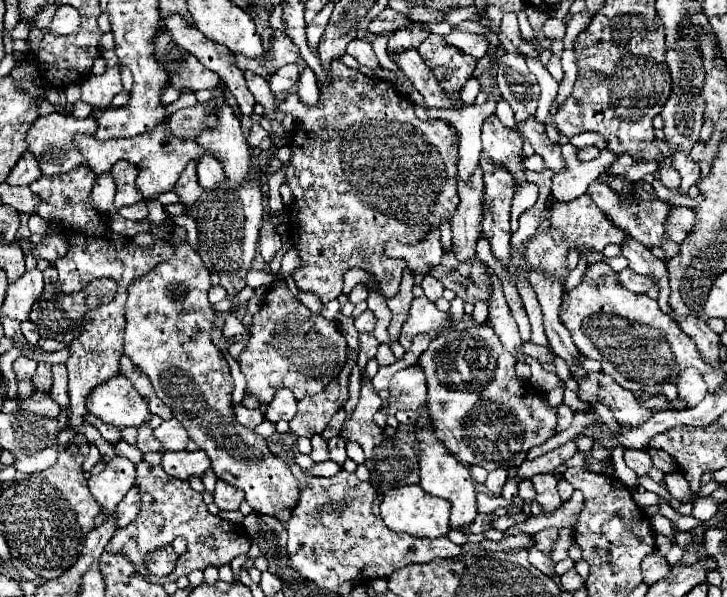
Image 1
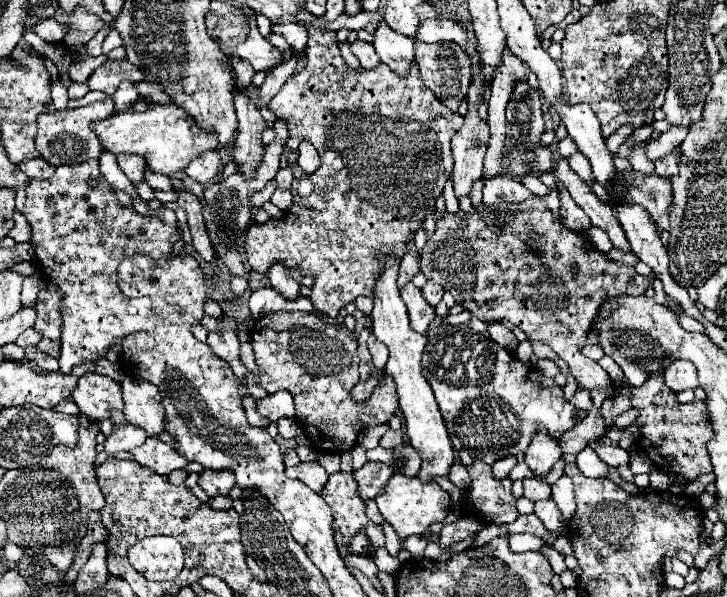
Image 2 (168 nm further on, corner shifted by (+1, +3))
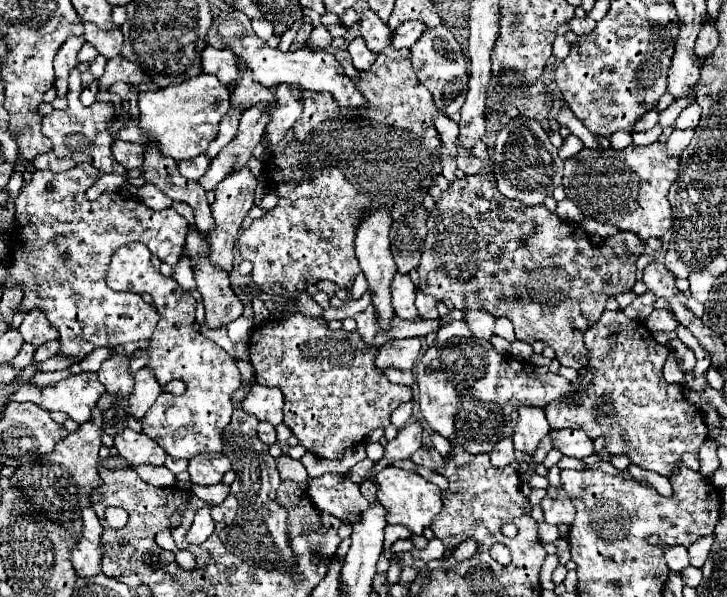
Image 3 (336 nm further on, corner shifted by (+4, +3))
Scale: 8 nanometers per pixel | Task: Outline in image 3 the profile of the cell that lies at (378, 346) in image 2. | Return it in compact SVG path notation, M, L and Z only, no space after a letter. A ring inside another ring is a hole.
M418 337L392 339L378 349L374 365L378 369L386 369L386 367L412 369L414 361L418 357L418 351L420 351L420 339Z

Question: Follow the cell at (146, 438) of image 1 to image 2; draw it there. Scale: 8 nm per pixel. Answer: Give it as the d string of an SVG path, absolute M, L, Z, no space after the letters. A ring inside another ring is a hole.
M149 437L141 447L129 451L131 459L143 467L149 467L157 475L169 475L175 469L183 469L187 459L181 457L169 443L159 441L157 437Z

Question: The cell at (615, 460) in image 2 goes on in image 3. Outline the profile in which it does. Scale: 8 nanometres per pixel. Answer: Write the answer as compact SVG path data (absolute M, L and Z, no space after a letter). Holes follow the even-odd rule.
M566 429L566 431L552 431L554 447L562 451L568 457L584 459L588 455L594 455L594 443L590 437L586 437L578 429Z

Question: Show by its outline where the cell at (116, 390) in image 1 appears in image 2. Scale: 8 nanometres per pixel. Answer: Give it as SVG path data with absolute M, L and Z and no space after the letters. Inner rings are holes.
M85 373L73 389L71 399L91 421L103 421L111 409L123 409L121 385L97 373Z

